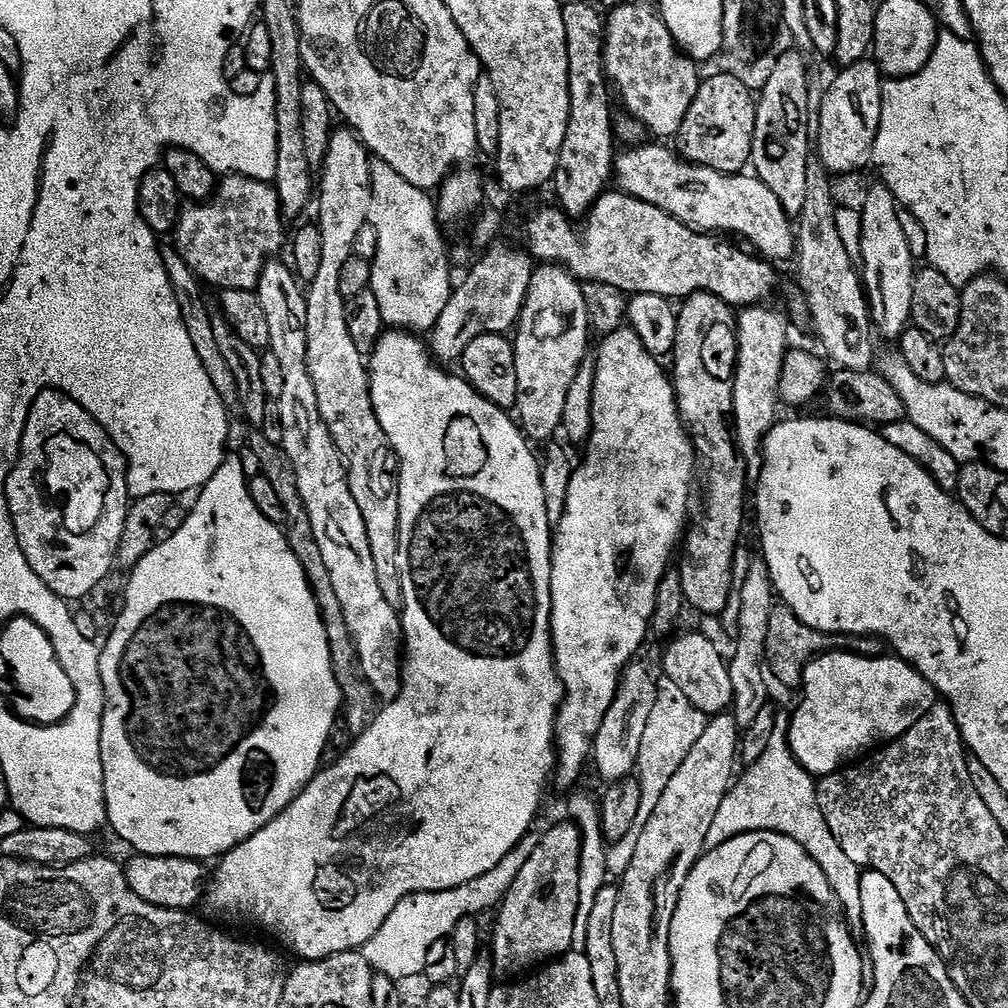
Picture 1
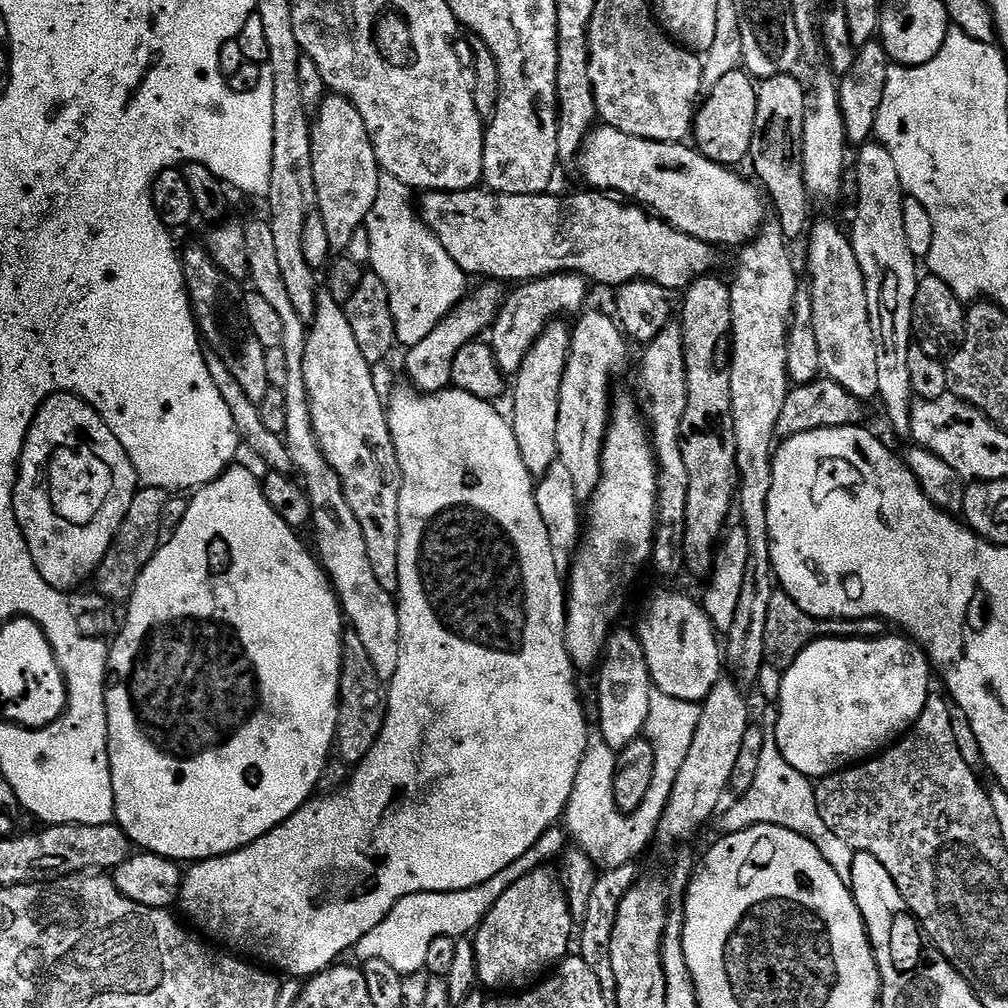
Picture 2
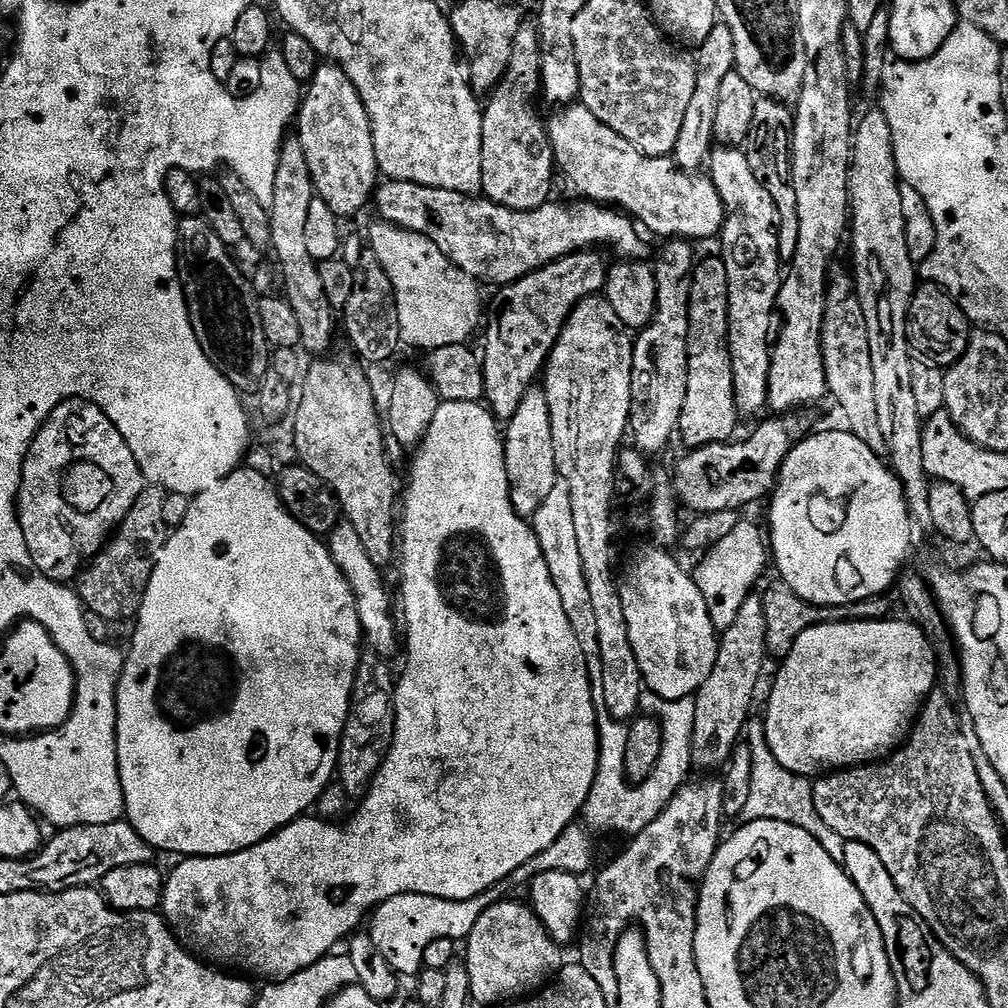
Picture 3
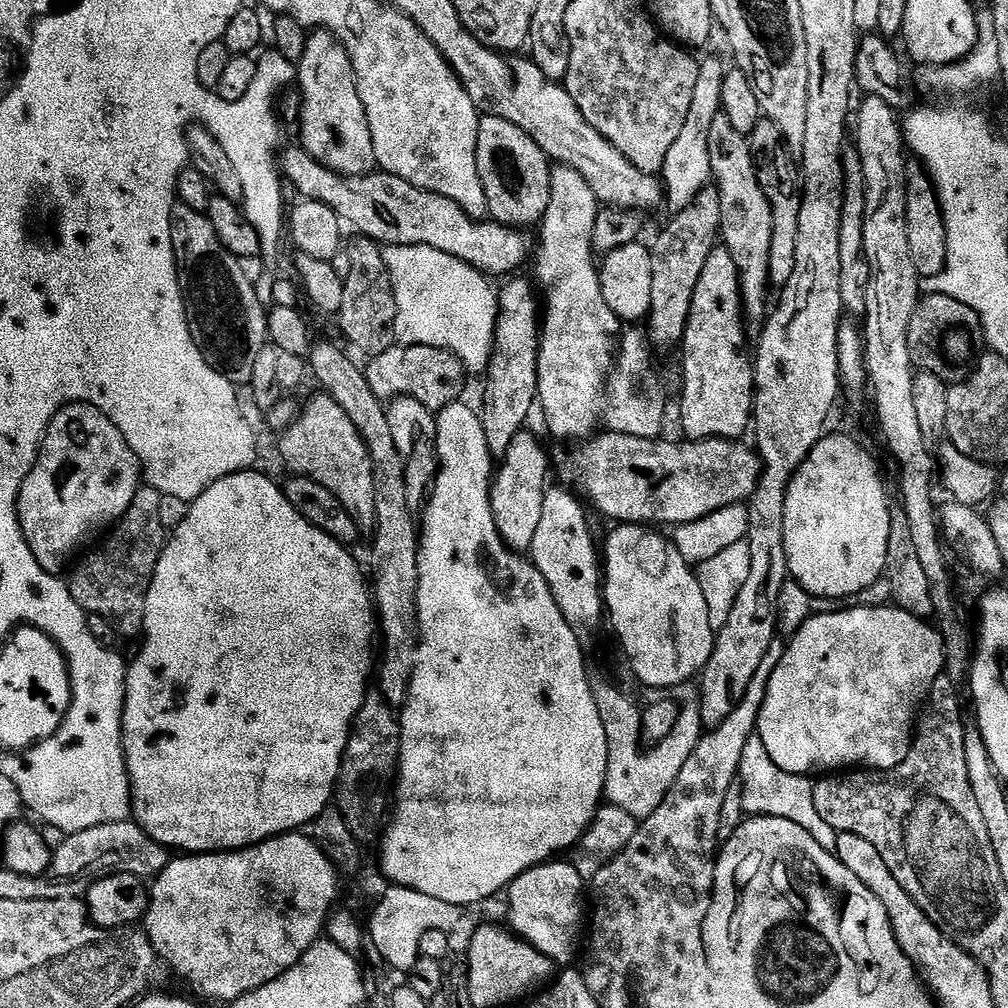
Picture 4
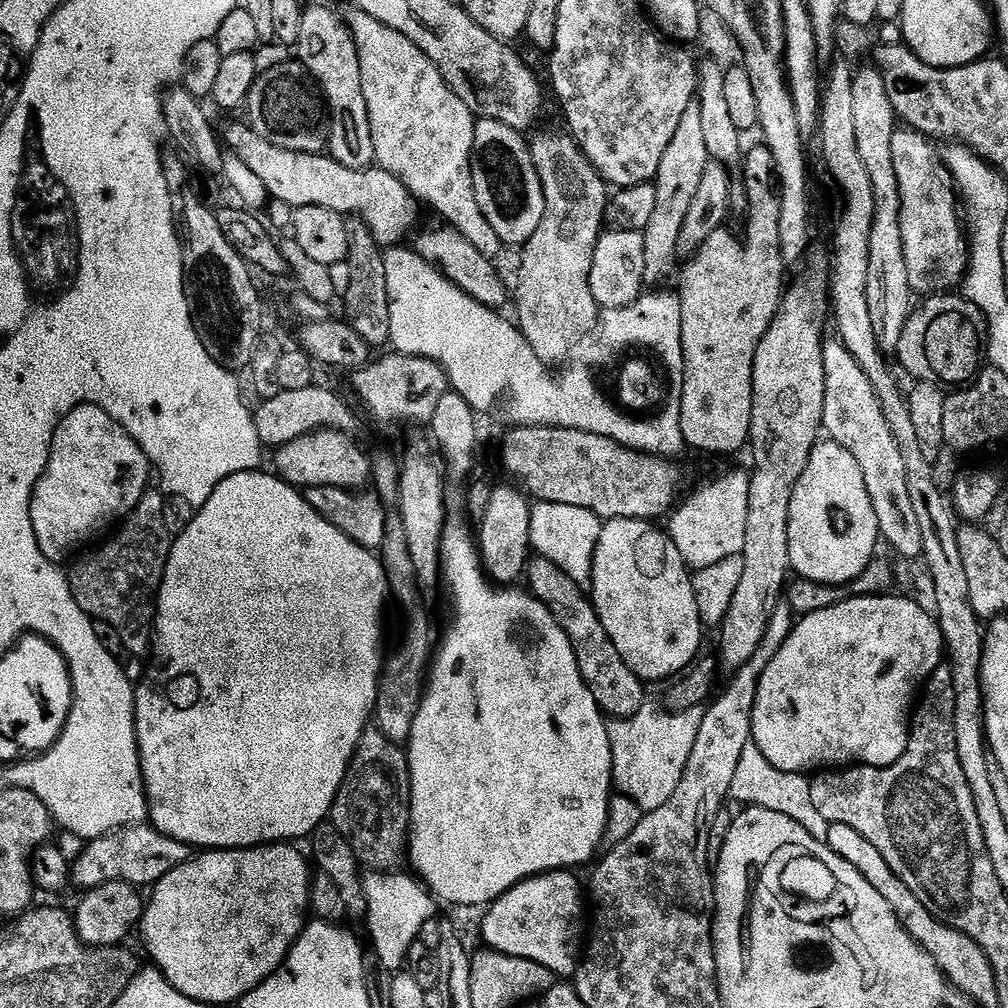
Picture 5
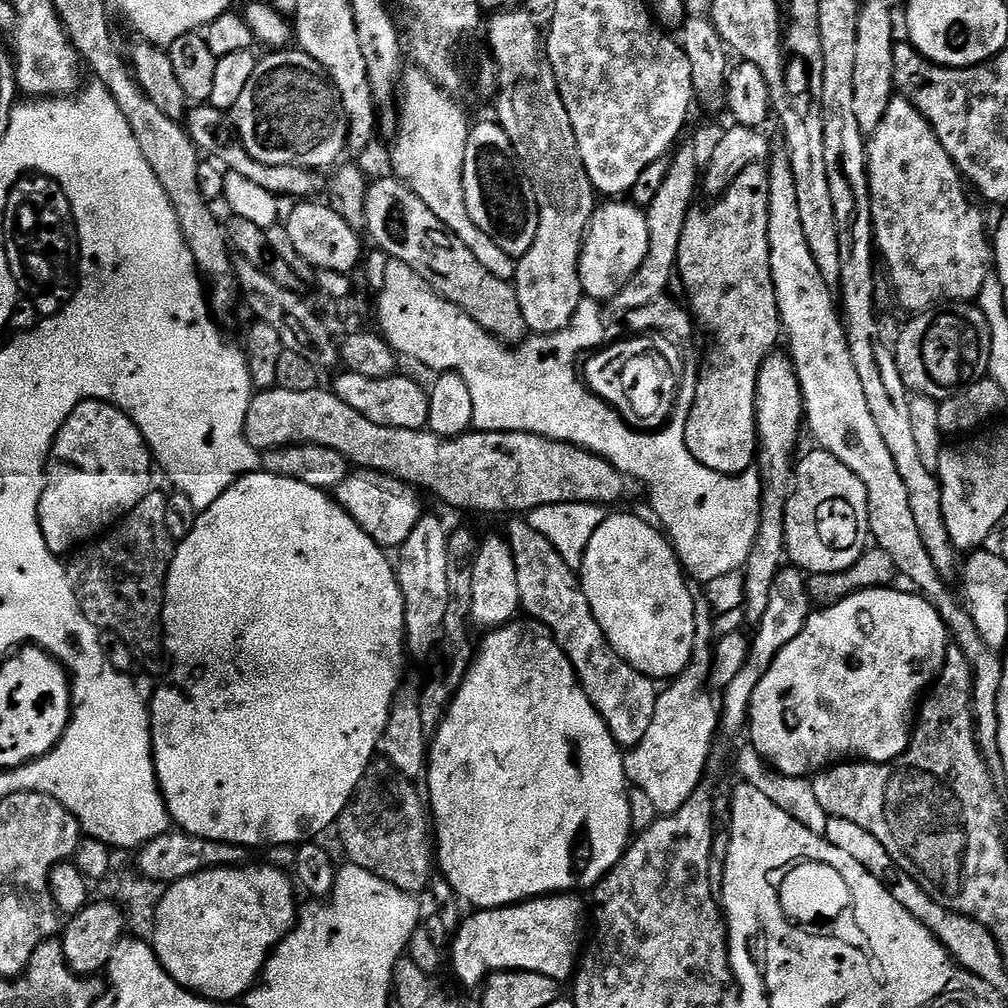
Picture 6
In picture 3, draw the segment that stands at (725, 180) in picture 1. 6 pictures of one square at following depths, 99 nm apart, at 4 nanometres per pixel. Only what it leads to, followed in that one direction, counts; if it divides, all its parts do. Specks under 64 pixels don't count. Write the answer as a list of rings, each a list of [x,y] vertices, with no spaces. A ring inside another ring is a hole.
[[[579,102],[561,107],[552,117],[547,117],[548,140],[552,144],[552,155],[557,169],[568,175],[568,180],[581,192],[581,197],[601,206],[615,206],[633,221],[645,224],[660,238],[683,238],[689,242],[719,237],[724,229],[725,210],[722,198],[714,182],[704,174],[693,174],[674,166],[672,156],[644,156],[642,150],[630,146],[622,134],[614,134],[610,126],[598,122],[590,110]]]

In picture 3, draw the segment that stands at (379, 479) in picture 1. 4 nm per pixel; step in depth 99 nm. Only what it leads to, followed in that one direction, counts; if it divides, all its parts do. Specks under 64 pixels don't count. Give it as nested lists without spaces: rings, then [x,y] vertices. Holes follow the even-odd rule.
[[[331,62],[319,65],[312,80],[307,83],[306,91],[303,93],[298,109],[300,115],[298,139],[302,142],[302,150],[306,153],[306,166],[310,166],[310,178],[316,188],[317,197],[324,200],[326,206],[330,206],[330,210],[334,210],[337,218],[356,216],[367,204],[369,207],[382,176],[378,158],[374,154],[374,138],[370,118],[366,114],[366,106],[354,82],[350,82],[350,78],[346,78],[342,69]],[[332,358],[313,359],[312,365],[309,368],[307,365],[303,373],[304,393],[301,396],[299,394],[294,408],[296,455],[299,463],[318,474],[322,483],[331,488],[342,509],[343,519],[354,526],[370,562],[384,570],[391,562],[392,555],[398,552],[398,492],[396,496],[396,476],[392,473],[392,464],[384,449],[386,432],[382,427],[382,416],[376,413],[376,396],[372,393],[372,384],[367,374],[363,372],[365,369],[355,359],[328,359]]]

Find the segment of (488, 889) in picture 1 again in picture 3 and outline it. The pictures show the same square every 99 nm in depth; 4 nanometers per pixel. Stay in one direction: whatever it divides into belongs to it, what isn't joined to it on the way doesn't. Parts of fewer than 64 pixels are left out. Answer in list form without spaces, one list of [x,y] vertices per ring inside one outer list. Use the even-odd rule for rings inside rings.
[[[574,822],[558,836],[558,842],[554,842],[554,846],[546,846],[542,854],[518,866],[518,870],[514,870],[514,874],[510,874],[507,880],[469,900],[443,900],[433,896],[419,896],[413,892],[390,898],[373,911],[372,928],[370,927],[372,941],[385,955],[387,962],[397,975],[415,976],[423,969],[423,951],[429,944],[435,939],[467,941],[470,930],[474,930],[474,922],[482,918],[482,914],[490,905],[499,904],[505,899],[511,893],[508,891],[511,890],[512,884],[527,885],[535,876],[543,872],[569,872],[578,877],[583,877],[584,872],[591,873],[592,863],[596,860],[596,844],[592,839],[594,839],[593,833],[583,823]]]

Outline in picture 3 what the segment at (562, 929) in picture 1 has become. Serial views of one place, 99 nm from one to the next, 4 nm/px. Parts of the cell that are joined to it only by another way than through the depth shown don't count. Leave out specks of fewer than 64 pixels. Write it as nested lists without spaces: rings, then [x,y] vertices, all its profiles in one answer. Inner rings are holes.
[[[505,898],[499,904],[492,904],[474,922],[474,930],[470,930],[466,941],[468,956],[466,963],[470,974],[471,999],[480,1004],[504,1004],[515,1002],[521,998],[531,997],[541,991],[559,973],[566,963],[561,945],[552,939],[552,935],[542,926],[542,922],[536,917],[527,903],[519,904],[513,898]]]

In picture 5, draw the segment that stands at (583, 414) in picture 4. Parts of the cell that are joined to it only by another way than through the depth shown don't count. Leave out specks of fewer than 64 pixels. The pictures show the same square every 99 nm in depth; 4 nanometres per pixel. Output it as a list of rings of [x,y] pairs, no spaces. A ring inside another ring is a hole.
[[[567,131],[540,132],[531,137],[532,161],[538,170],[538,176],[544,184],[544,217],[528,238],[523,249],[524,257],[520,260],[520,277],[514,284],[514,304],[520,315],[518,327],[520,333],[530,342],[534,354],[543,364],[563,365],[568,355],[576,348],[579,340],[595,333],[598,328],[598,305],[590,290],[590,266],[594,258],[596,243],[600,241],[605,227],[605,212],[610,199],[609,185],[596,173],[596,168],[584,156],[583,152]]]

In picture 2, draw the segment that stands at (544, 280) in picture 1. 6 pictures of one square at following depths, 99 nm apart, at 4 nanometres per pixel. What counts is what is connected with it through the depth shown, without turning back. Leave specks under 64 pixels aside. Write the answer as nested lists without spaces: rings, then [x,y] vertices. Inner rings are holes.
[[[552,322],[534,342],[533,348],[526,354],[525,361],[514,375],[516,390],[512,396],[512,412],[510,422],[518,441],[519,453],[526,468],[533,476],[541,476],[552,464],[557,463],[557,432],[558,432],[558,402],[561,398],[562,378],[566,374],[566,362],[570,354],[572,328],[564,322]]]

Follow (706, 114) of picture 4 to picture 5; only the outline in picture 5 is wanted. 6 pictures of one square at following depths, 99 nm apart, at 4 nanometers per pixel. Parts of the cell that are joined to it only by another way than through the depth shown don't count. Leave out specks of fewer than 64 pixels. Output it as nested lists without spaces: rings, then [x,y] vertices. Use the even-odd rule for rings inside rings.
[[[693,102],[686,110],[686,114],[682,114],[682,122],[678,122],[678,130],[674,130],[670,146],[666,146],[666,154],[662,154],[662,166],[658,166],[658,174],[654,181],[657,201],[650,224],[642,233],[642,280],[645,285],[663,285],[660,283],[671,274],[672,263],[675,262],[680,247],[682,222],[686,222],[690,202],[694,202],[694,194],[698,194],[702,174],[709,162],[702,127],[702,110],[699,103]]]

